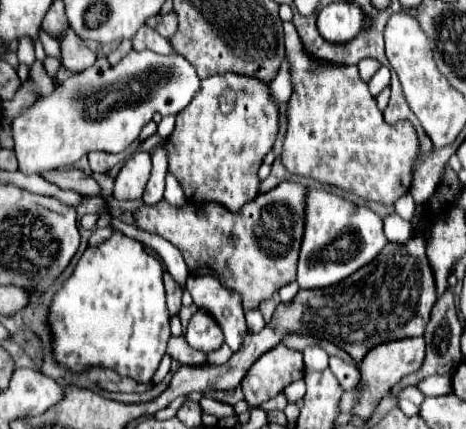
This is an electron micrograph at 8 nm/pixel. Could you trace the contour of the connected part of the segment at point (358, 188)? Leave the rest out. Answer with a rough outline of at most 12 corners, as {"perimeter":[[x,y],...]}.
{"perimeter":[[293,23],[281,161],[393,205],[417,133],[387,125],[355,65],[317,63]]}

